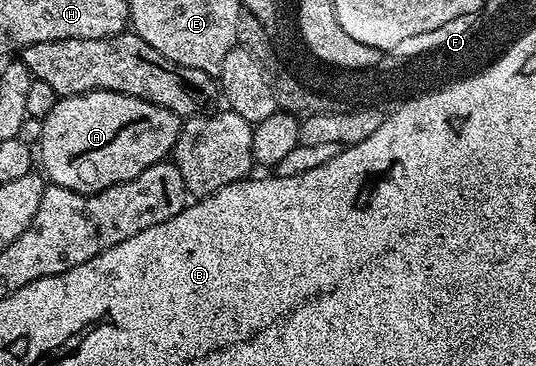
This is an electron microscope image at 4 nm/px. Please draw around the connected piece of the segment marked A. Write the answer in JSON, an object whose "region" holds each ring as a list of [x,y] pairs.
{"region":[[[115,91],[64,95],[53,101],[55,103],[51,105],[50,112],[41,116],[42,132],[36,144],[36,155],[40,167],[41,163],[43,167],[41,170],[53,186],[72,189],[85,195],[95,195],[112,185],[132,181],[132,177],[140,177],[144,169],[163,162],[173,152],[183,125],[183,120],[176,112]]]}

